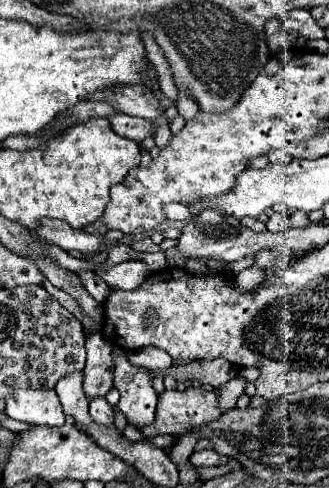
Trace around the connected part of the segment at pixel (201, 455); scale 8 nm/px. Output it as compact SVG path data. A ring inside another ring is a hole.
M196 450L190 456L190 462L194 466L220 466L220 464L228 464L230 458L218 454L216 450Z

